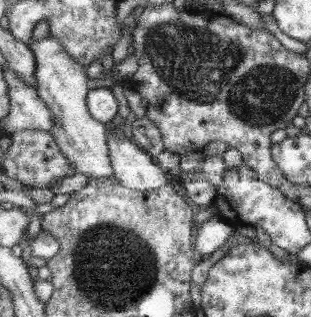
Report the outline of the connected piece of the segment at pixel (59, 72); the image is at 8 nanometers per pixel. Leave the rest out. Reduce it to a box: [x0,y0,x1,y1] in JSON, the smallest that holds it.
[32,36,113,181]

